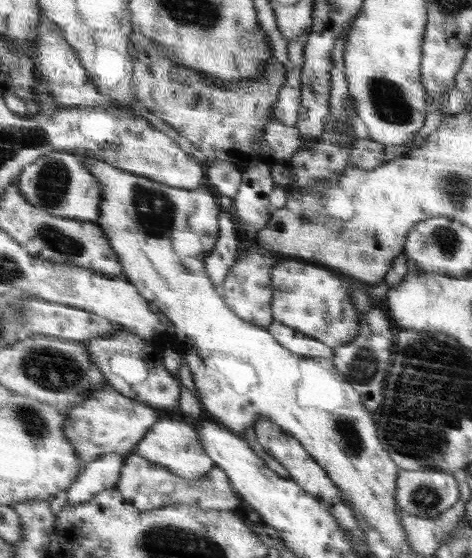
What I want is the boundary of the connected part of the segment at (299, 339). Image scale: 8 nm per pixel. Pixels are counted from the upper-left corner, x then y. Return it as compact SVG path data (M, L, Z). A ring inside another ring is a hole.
M273 321L269 330L279 344L297 356L303 358L334 358L334 349L323 344L321 340L314 339L313 336L308 336L306 333L299 332L286 324Z

